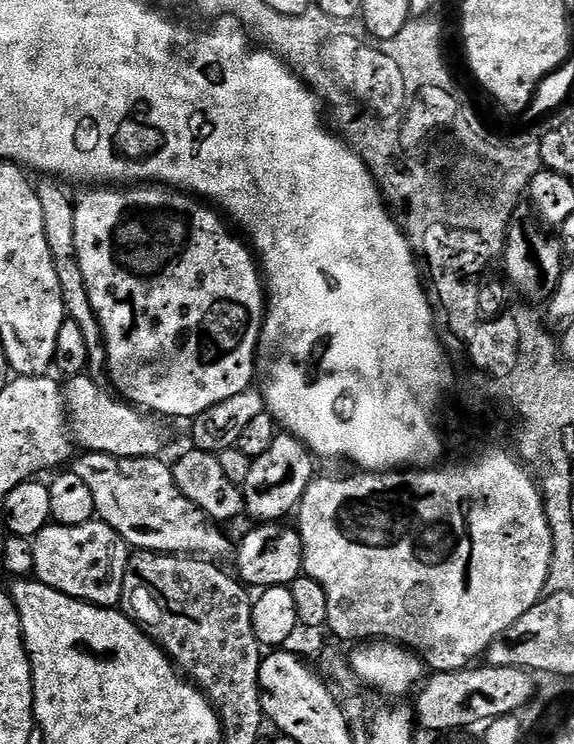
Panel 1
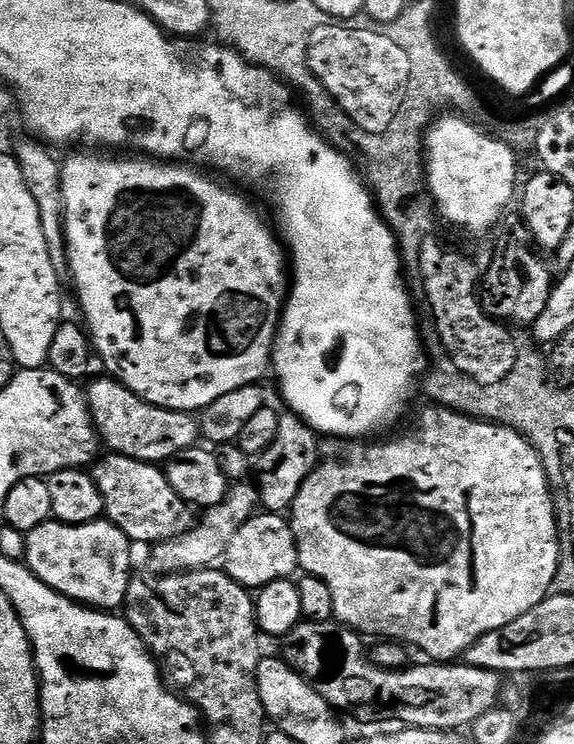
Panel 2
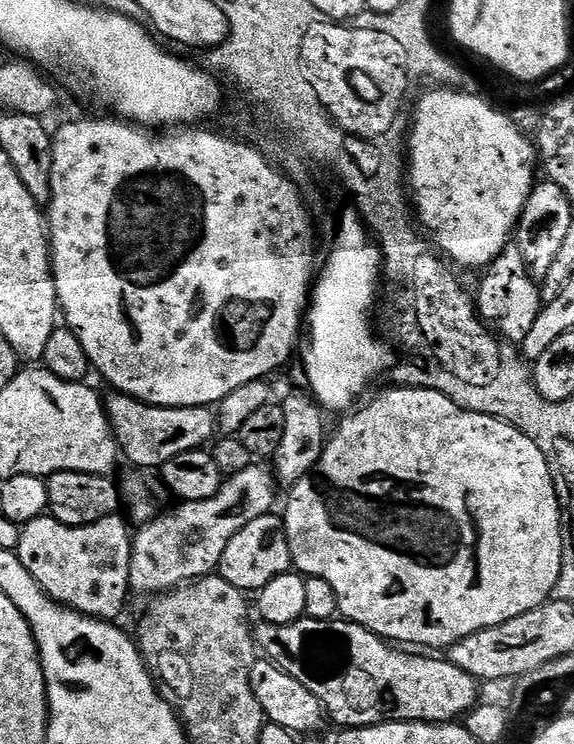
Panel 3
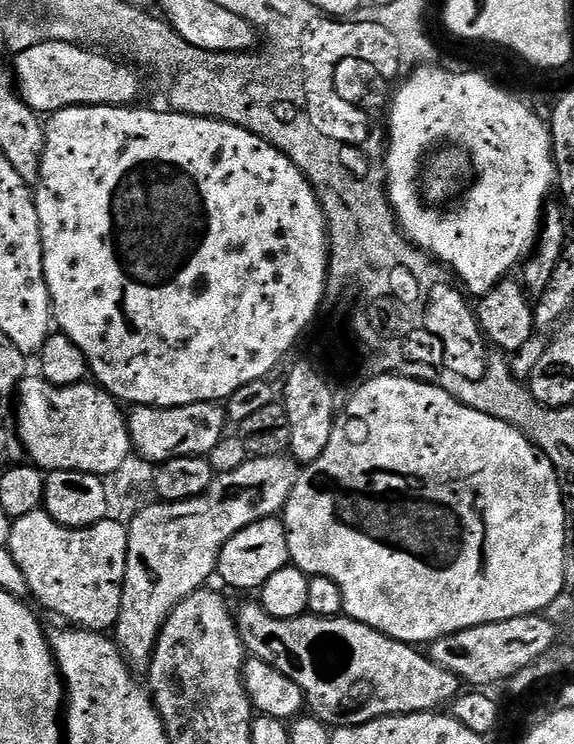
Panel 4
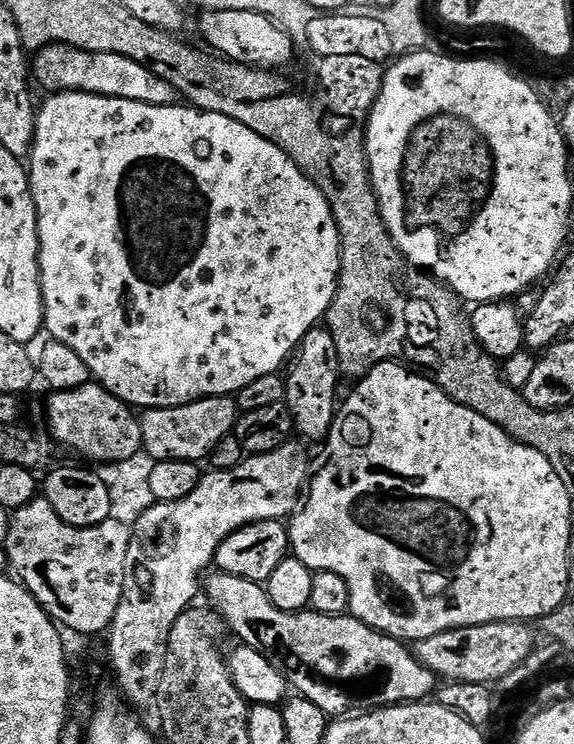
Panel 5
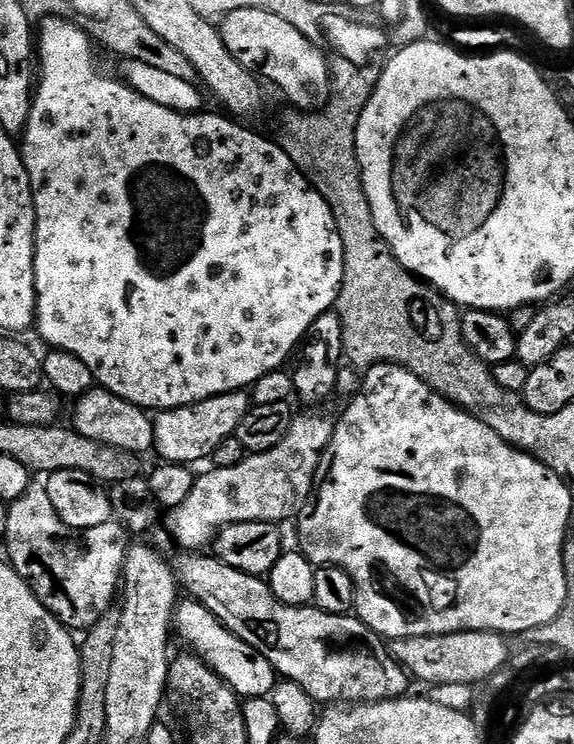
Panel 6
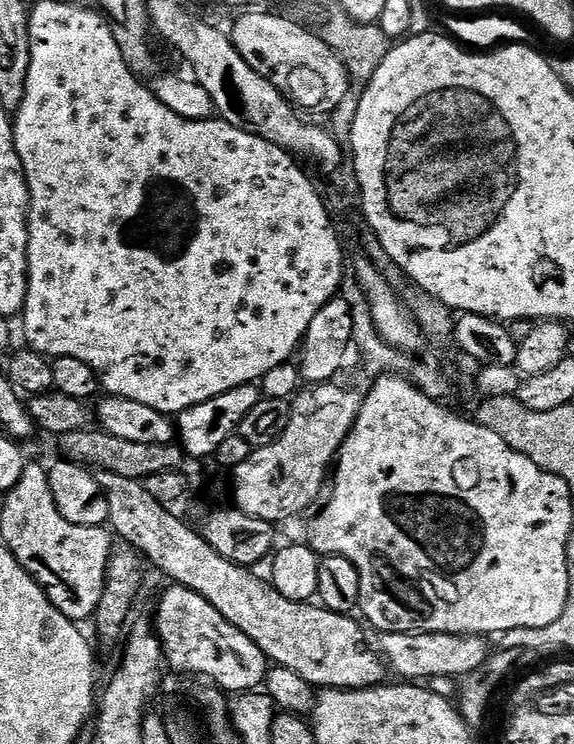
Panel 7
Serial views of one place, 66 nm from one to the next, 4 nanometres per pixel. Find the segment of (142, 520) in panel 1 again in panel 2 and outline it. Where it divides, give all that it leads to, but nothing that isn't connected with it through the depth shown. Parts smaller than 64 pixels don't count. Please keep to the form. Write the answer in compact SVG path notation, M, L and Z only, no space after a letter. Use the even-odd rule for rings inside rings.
M108 454L105 460L100 458L95 461L90 475L104 499L104 516L117 524L137 545L158 545L180 535L185 527L184 499L176 493L174 486L170 486L168 473L163 467L129 456Z

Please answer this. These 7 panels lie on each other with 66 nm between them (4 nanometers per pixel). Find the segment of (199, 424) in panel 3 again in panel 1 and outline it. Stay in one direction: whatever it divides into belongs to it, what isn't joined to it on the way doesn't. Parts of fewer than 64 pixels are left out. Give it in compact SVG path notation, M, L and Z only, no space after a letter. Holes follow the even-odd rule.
M88 374L69 377L63 389L70 431L77 445L82 446L81 449L118 456L121 460L143 456L156 458L161 455L160 451L164 448L164 428L155 415L145 414L127 399L124 401L112 396L110 389L98 384Z

